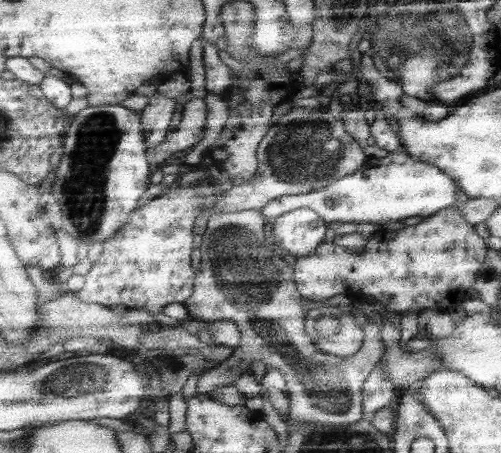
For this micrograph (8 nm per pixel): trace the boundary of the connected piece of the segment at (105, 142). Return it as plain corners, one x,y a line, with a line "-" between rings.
97,105
87,107
79,111
77,115
69,117
71,127
67,127
67,135
61,145
61,165
57,167
57,177
53,183
51,193
57,197
61,211
63,211
63,227
71,237
79,241
83,249
95,247
103,241
103,245
117,237
131,217
141,209
141,205
147,201
147,189
149,189
149,177
153,175
155,167
149,161
149,147
147,147
147,135
143,133
143,119
141,111
131,111
121,105

